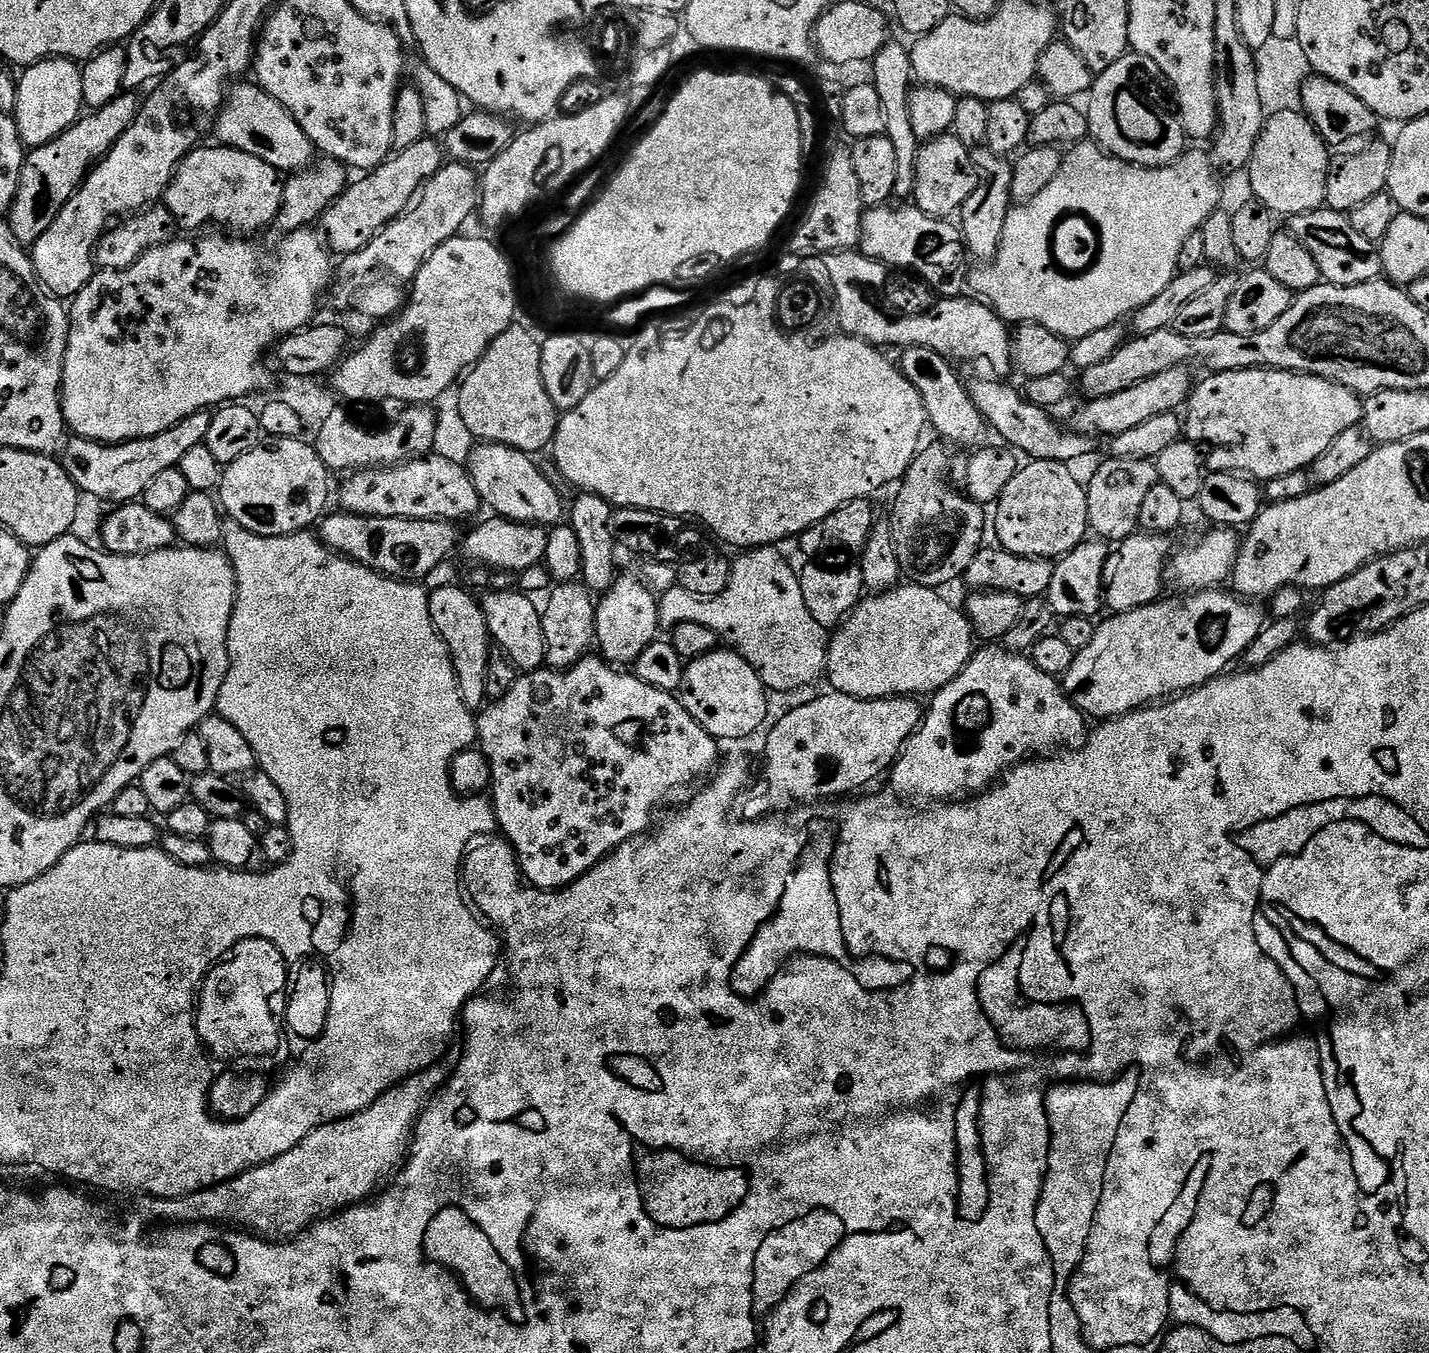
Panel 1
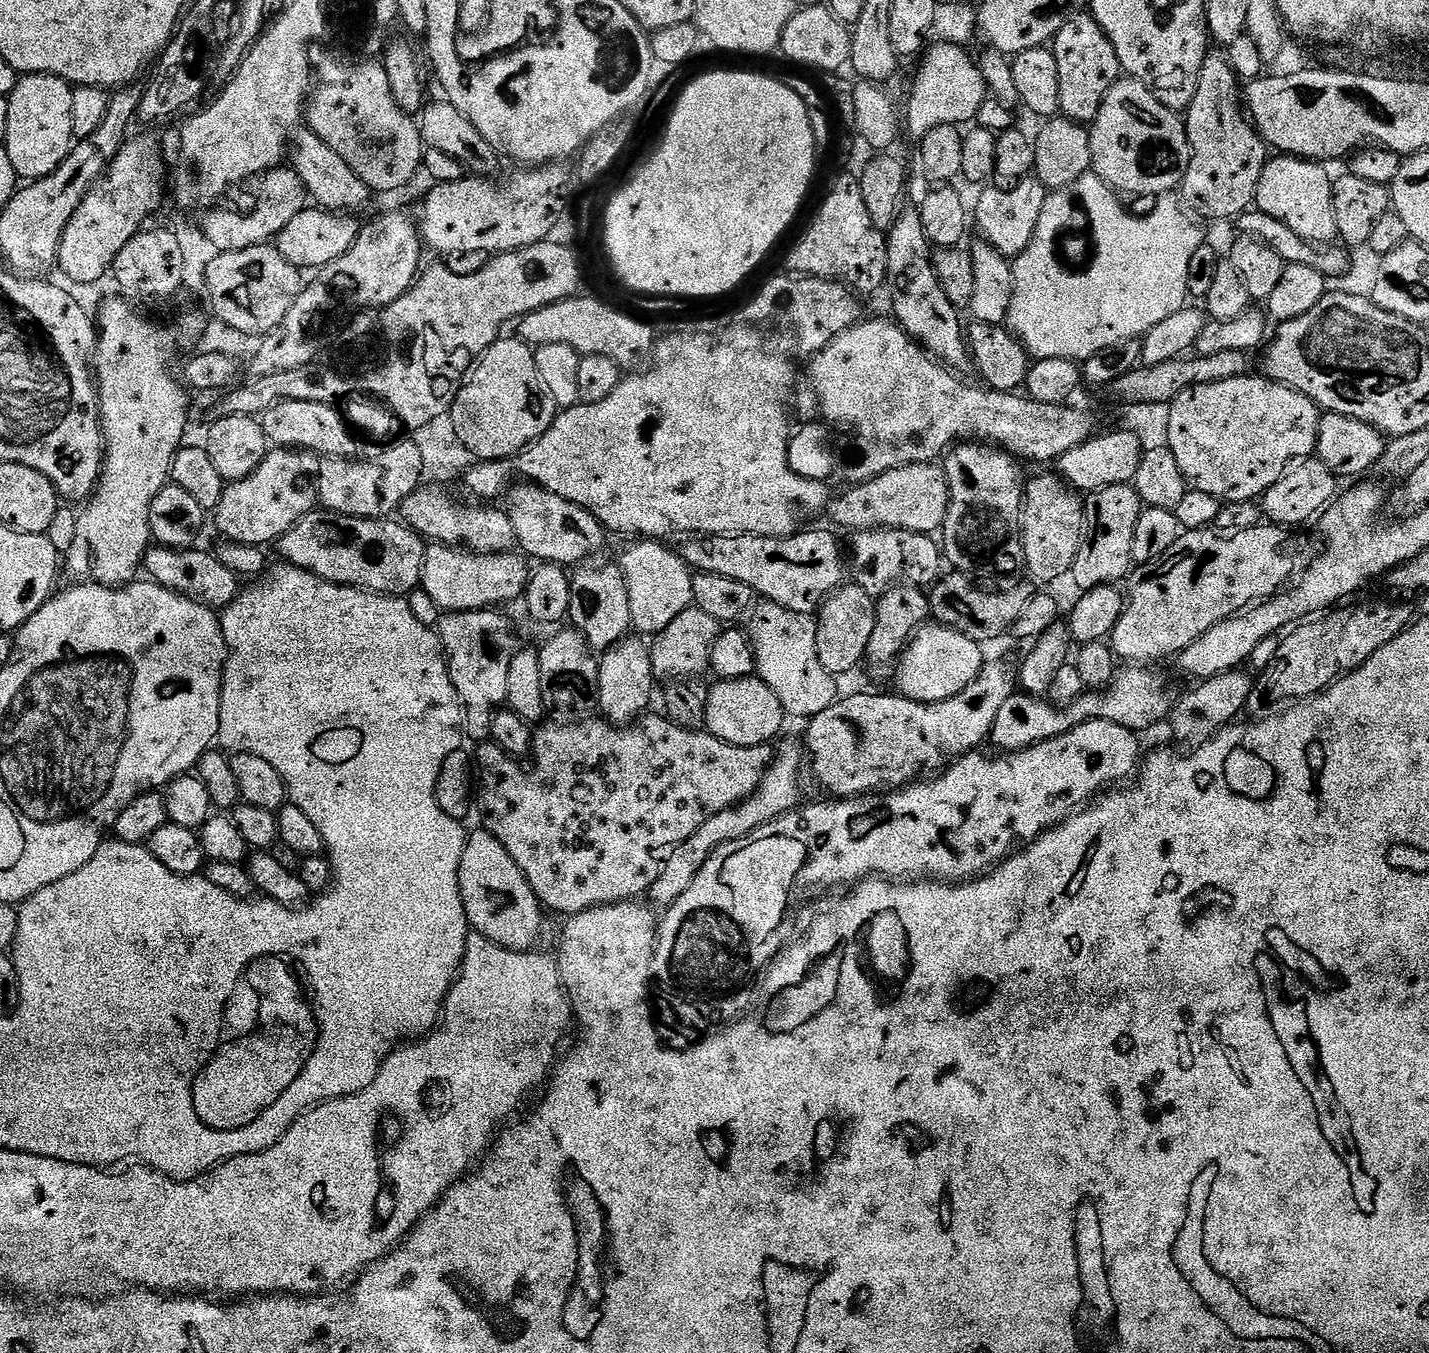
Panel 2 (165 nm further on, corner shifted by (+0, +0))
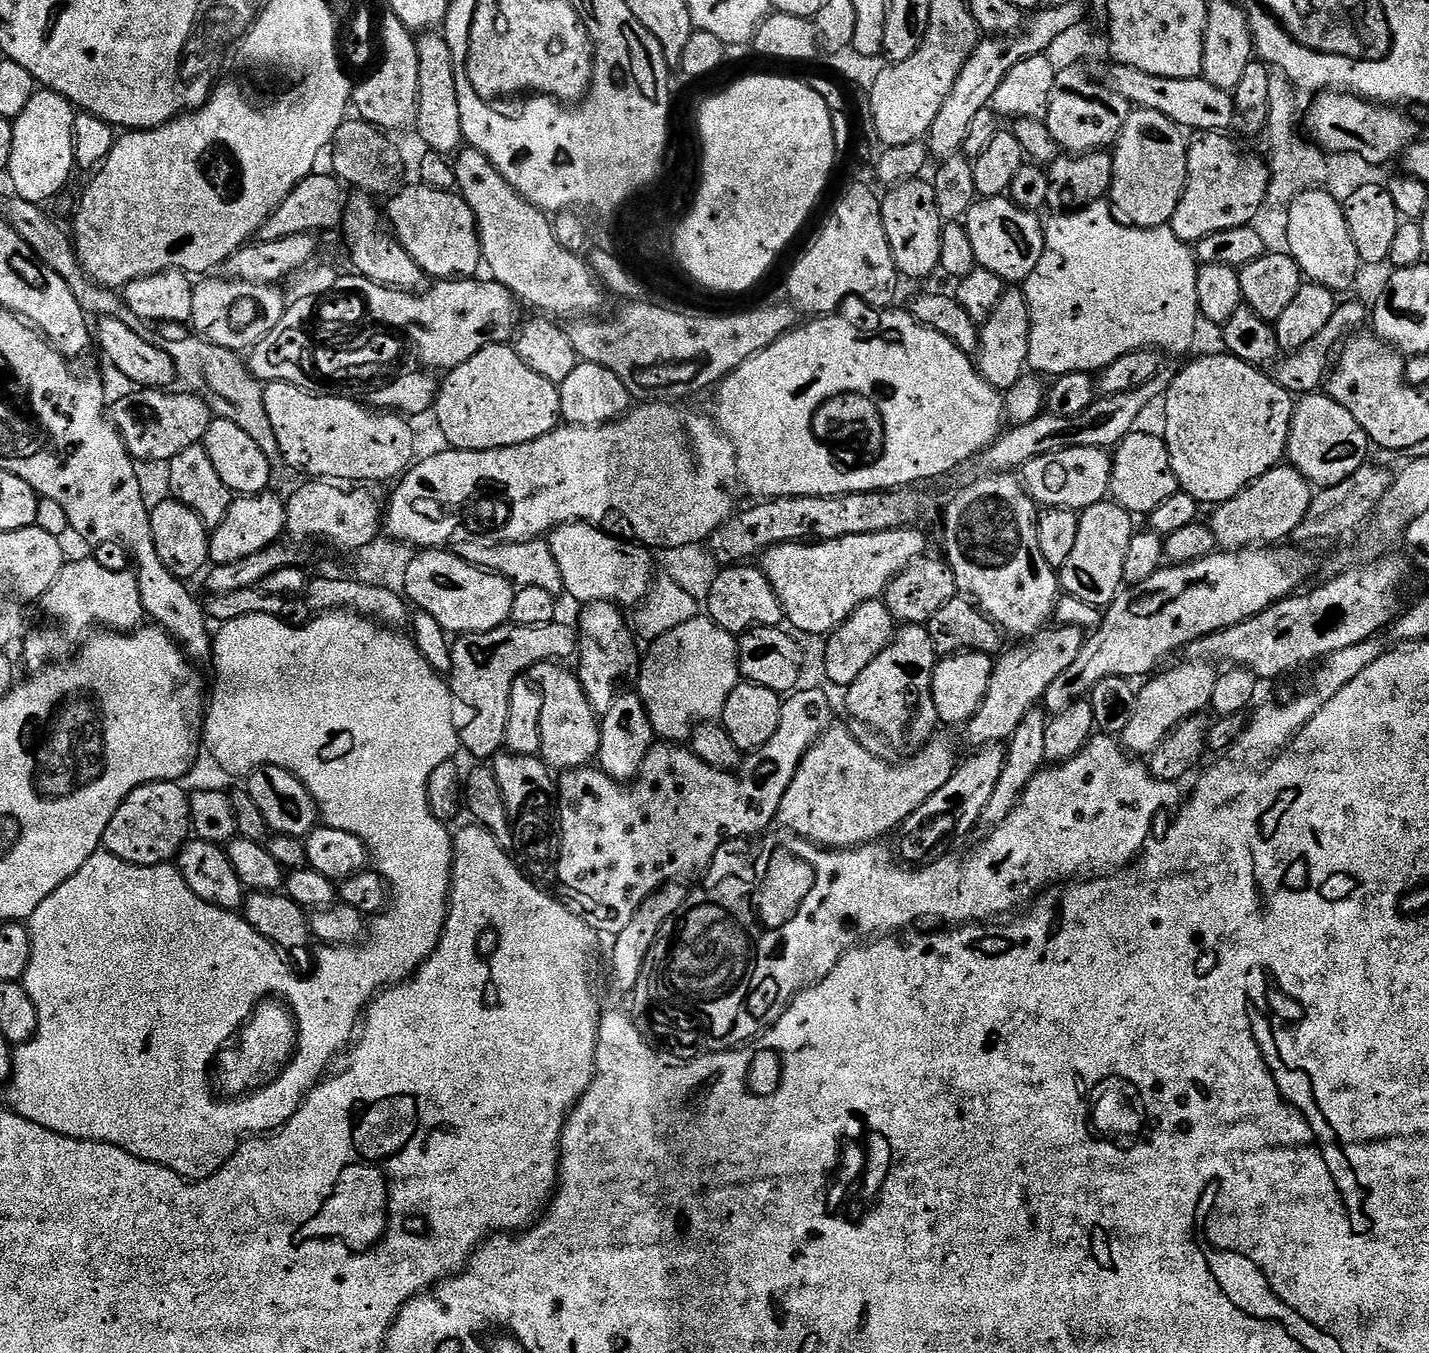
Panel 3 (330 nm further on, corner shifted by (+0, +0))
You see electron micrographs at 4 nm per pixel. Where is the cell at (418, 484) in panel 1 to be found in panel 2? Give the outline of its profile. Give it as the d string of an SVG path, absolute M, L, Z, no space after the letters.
M417 488L410 494L410 498L402 501L398 516L428 542L446 544L470 552L511 552L517 547L514 526L503 507L479 508L476 504L459 504L440 488Z

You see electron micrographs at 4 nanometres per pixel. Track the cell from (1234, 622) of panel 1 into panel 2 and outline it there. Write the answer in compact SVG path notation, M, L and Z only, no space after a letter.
M1128 666L1125 667L1128 668L1125 670L1125 672L1122 672L1122 670L1117 671L1112 677L1112 681L1110 684L1108 684L1107 687L1105 687L1103 690L1085 690L1080 693L1079 696L1076 697L1075 700L1063 705L1063 706L1057 706L1052 703L1051 700L1047 698L1041 698L1039 696L1033 696L1023 690L1017 690L1013 692L1012 696L1010 698L1006 698L1006 702L1002 702L1001 708L998 710L998 716L994 718L994 724L992 726L992 730L990 733L990 744L993 744L993 749L996 750L1005 750L1005 751L1015 751L1017 748L1027 748L1031 744L1037 744L1038 742L1042 740L1048 740L1052 736L1061 736L1063 732L1067 732L1069 728L1073 728L1074 726L1078 726L1079 724L1087 724L1089 720L1109 720L1110 722L1118 722L1122 726L1126 726L1127 728L1133 729L1133 730L1141 730L1140 728L1144 728L1147 726L1147 724L1152 724L1155 722L1155 720L1160 720L1169 715L1170 712L1170 699L1168 700L1168 696L1166 694L1166 688L1164 686L1164 682L1162 679L1151 676L1148 672L1143 672L1143 667L1140 666Z

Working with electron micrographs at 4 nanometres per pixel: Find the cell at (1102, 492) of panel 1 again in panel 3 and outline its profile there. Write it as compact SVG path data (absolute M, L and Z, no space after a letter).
M1106 498L1083 509L1079 518L1078 538L1074 542L1074 550L1070 550L1070 558L1066 558L1064 565L1058 569L1060 587L1067 595L1082 598L1082 602L1090 602L1090 606L1104 610L1122 592L1126 550L1130 550L1134 535L1134 516L1121 504Z

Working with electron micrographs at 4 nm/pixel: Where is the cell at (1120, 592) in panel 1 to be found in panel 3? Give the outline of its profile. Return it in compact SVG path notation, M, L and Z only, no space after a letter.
M1056 626L1031 637L1027 642L1017 643L1020 645L1008 653L1005 651L992 665L986 698L966 725L969 742L996 746L1011 740L1014 730L1018 730L1018 722L1022 722L1030 709L1043 701L1050 682L1054 682L1054 678L1063 674L1074 662L1074 658L1078 658L1085 639L1085 633L1079 628Z

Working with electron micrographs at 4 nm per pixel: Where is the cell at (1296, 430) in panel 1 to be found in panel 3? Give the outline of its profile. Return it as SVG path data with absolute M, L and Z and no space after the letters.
M1231 354L1223 355L1204 356L1184 369L1181 367L1162 397L1162 439L1168 446L1179 491L1190 494L1200 506L1224 504L1259 476L1277 467L1285 459L1292 425L1293 394L1257 365L1242 362Z

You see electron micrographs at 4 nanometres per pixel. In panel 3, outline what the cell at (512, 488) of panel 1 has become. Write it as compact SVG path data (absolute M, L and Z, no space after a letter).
M563 524L552 529L547 537L550 554L554 556L558 571L562 574L564 592L577 600L577 605L585 604L624 604L639 605L654 584L652 568L654 570L654 556L649 549L629 542L618 536L611 536L609 532L602 531L592 524Z

